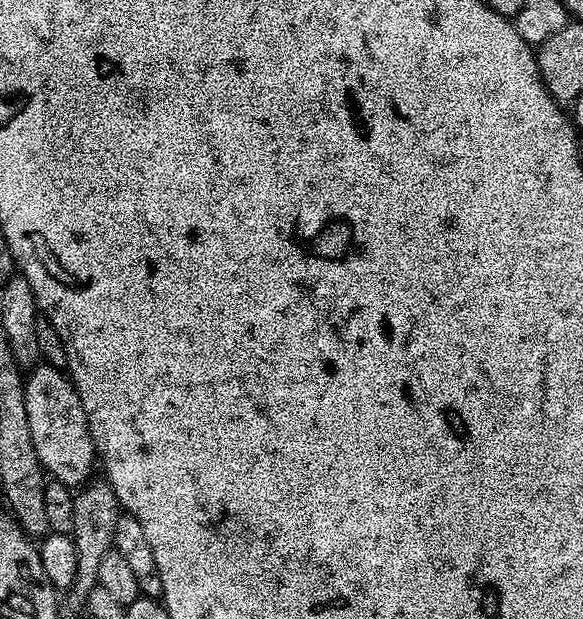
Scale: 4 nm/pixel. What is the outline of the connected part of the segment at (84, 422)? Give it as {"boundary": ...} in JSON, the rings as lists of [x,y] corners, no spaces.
{"boundary":[[[38,363],[32,366],[25,377],[25,406],[27,407],[27,424],[31,426],[31,443],[35,443],[35,455],[39,455],[42,469],[51,474],[52,480],[61,481],[64,485],[80,487],[86,484],[94,476],[93,460],[95,462],[98,460],[99,449],[93,443],[89,417],[85,413],[72,380],[53,365]]]}

